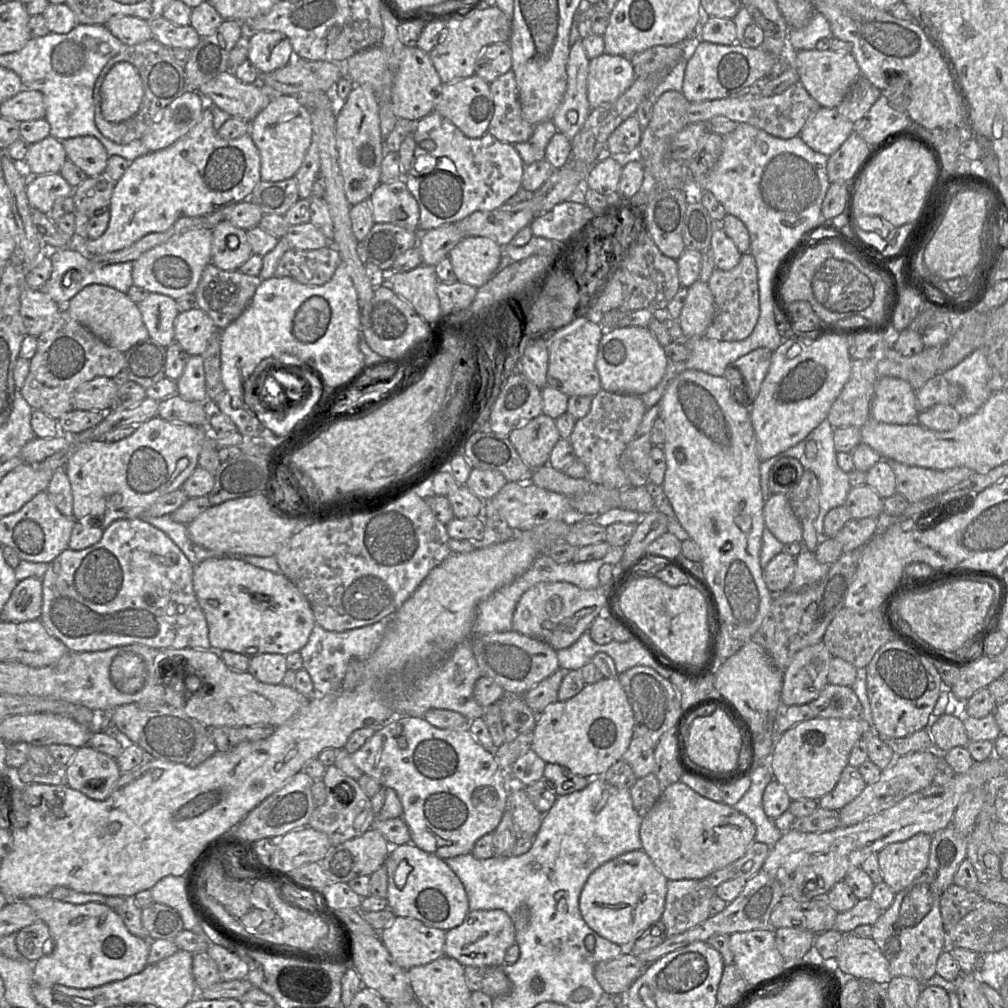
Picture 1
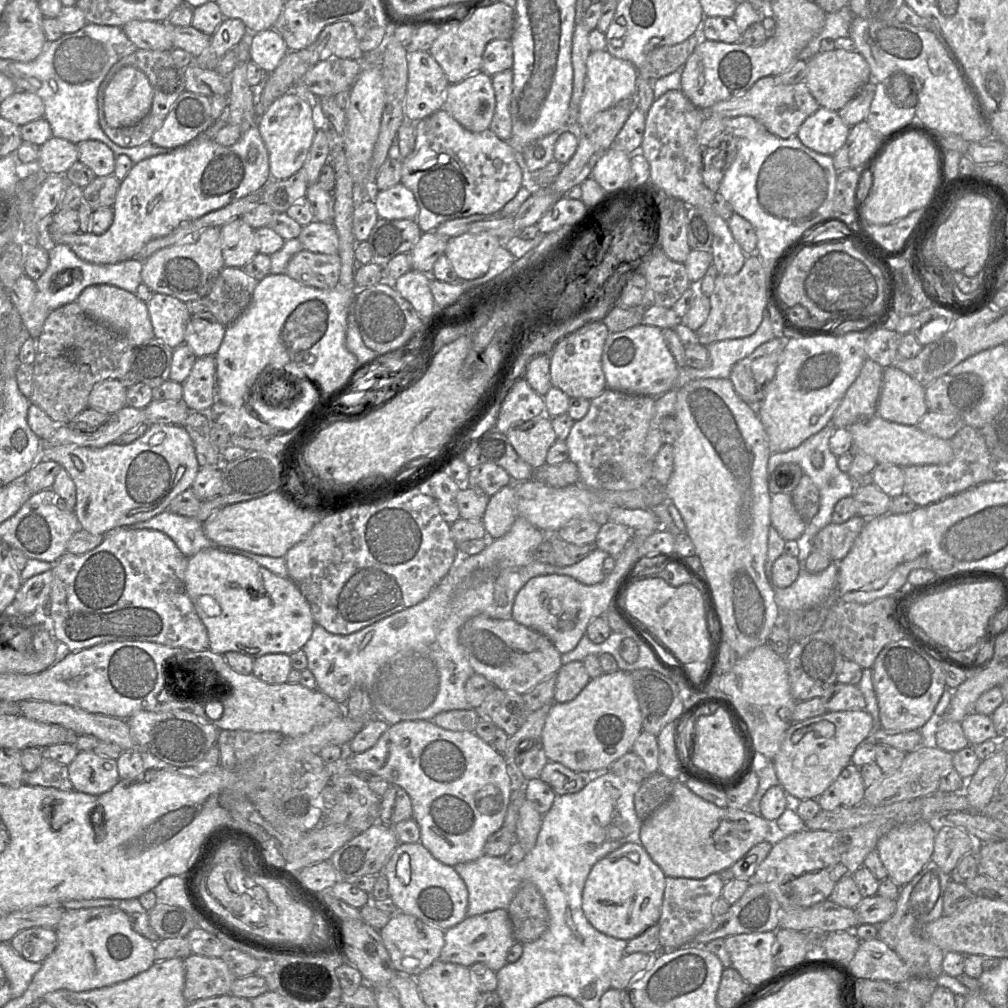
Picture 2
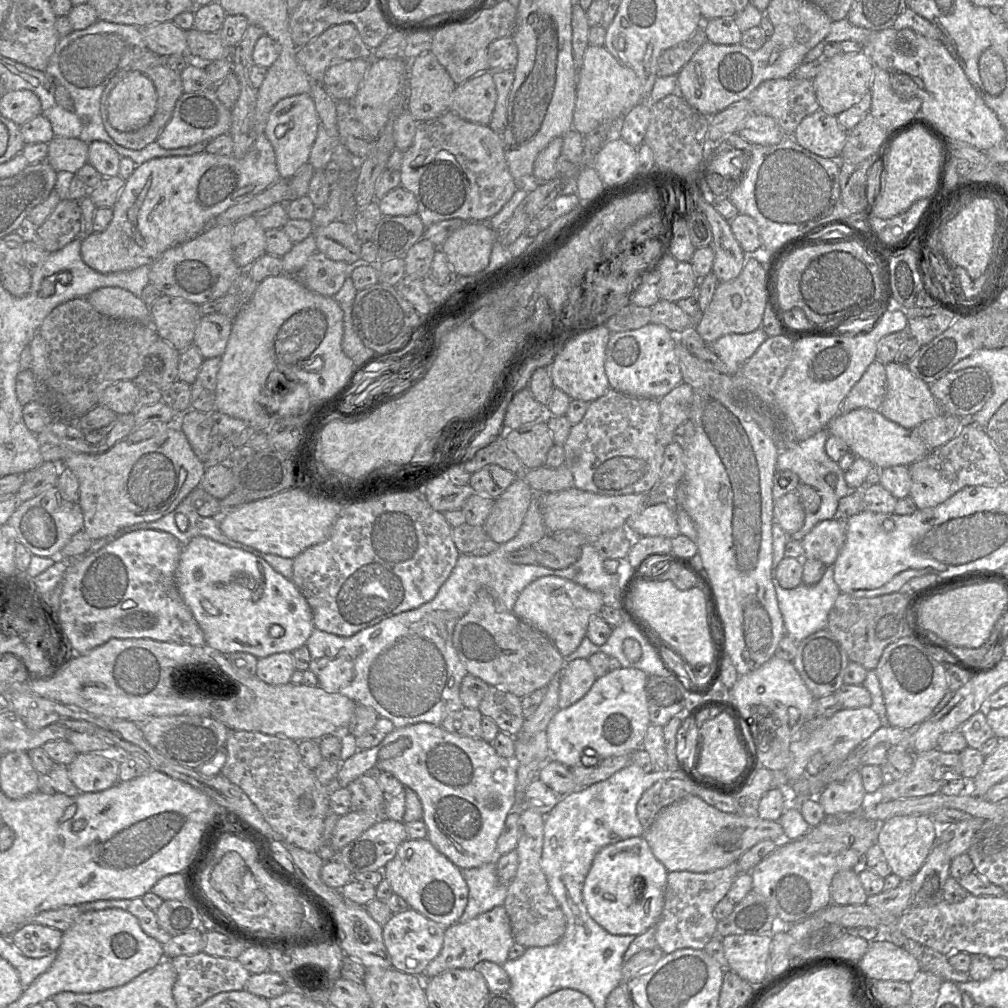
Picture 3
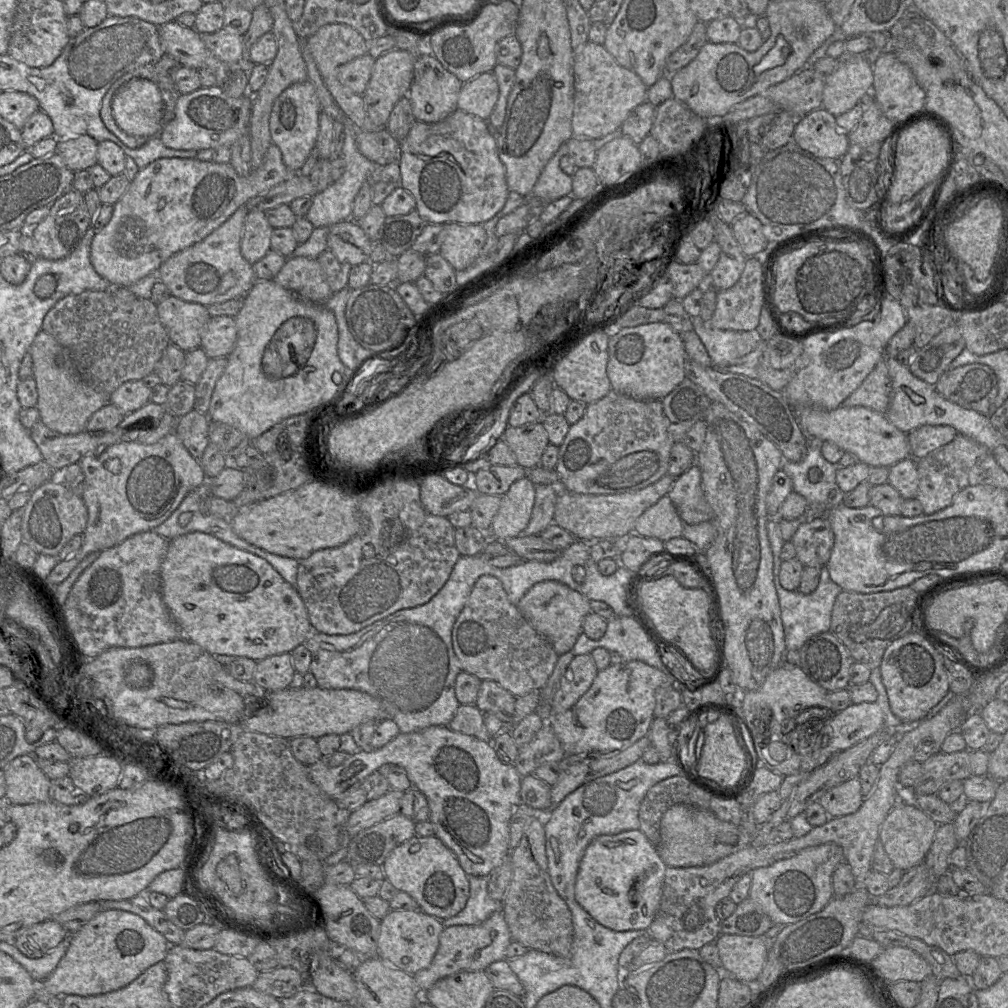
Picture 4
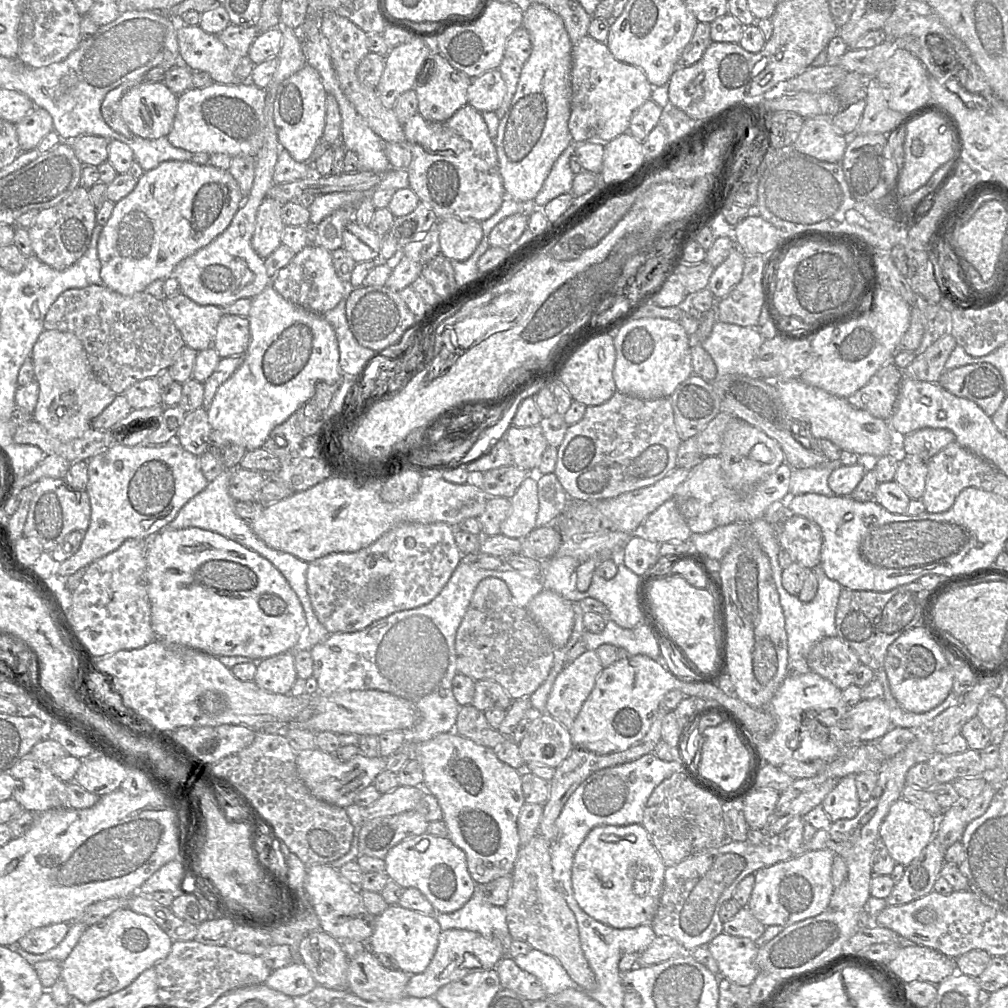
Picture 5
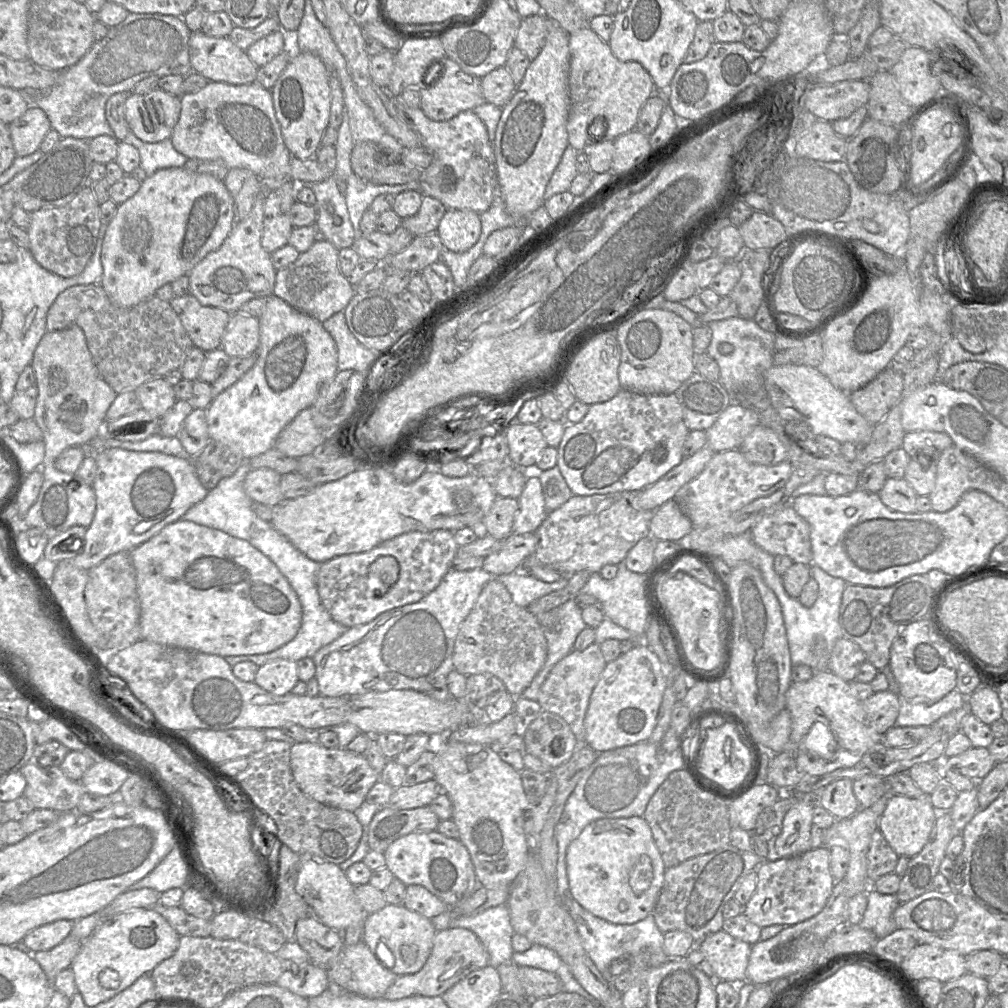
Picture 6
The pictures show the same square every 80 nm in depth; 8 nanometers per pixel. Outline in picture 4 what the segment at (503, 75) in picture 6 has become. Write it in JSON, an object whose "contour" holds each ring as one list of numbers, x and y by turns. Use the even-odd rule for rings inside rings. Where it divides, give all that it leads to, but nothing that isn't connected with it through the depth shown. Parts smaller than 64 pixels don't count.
{"contour":[[493,72,482,73,463,83,458,109,488,120,499,97,499,86]]}

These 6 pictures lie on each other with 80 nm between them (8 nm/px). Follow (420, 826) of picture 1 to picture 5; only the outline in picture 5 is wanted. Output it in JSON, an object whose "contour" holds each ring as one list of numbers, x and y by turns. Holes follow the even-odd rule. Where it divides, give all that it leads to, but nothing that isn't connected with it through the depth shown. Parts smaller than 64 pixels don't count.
{"contour":[[456,732,441,733,428,741,411,744,411,758,421,763,424,774,422,786,436,797,448,829,448,838,465,852,469,873,476,884,485,885,499,877,512,875,521,848,517,818,525,803,521,771,502,762,492,748,479,745],[319,748,304,750,296,755,296,766,299,777,316,798,341,808,351,806,357,795,367,786,373,784,376,776,385,770,387,757,379,755,369,758,361,753,348,761,341,761,334,754,326,753]]}

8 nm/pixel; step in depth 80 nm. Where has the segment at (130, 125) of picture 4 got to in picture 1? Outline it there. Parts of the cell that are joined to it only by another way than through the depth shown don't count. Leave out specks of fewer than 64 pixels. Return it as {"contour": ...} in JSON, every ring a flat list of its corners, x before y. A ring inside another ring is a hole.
{"contour":[[128,62,117,63,101,86,103,117,112,123,131,118,139,110,143,95,143,83,136,68]]}

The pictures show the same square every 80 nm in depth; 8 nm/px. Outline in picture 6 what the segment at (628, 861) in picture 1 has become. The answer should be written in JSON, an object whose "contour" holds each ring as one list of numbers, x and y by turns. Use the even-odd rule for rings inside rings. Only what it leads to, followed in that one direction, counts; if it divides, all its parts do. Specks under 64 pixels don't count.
{"contour":[[643,816,603,818,589,823,567,848,567,878,575,900,593,915,614,924,634,924,655,908,664,883,665,866]]}

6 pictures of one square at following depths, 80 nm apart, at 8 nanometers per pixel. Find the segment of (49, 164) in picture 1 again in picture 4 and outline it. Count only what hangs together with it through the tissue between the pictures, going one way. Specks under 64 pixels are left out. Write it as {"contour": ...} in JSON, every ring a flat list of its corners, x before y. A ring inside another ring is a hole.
{"contour":[[88,135,58,139,56,152,67,167,74,172,86,170,97,164,98,142]]}

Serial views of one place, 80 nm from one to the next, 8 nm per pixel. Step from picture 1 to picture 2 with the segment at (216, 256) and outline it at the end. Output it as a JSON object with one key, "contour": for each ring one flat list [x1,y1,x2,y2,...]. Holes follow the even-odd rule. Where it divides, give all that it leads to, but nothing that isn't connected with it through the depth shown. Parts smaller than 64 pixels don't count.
{"contour":[[240,218,220,227,220,238,225,267,243,268,259,253,255,229]]}

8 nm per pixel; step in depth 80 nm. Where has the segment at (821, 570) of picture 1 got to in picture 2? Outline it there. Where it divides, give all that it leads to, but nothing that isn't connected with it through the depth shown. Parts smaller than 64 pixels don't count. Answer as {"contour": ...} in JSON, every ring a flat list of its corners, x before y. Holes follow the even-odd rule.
{"contour":[[800,562,797,579,785,588,773,586,775,600,781,611,806,610,820,604,836,587,838,562,830,565,819,573,811,573]]}

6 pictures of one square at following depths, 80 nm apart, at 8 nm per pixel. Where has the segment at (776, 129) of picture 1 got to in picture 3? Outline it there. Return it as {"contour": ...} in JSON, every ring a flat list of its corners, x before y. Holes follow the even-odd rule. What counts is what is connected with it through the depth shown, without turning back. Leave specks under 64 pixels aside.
{"contour":[[794,77,770,79,762,82,748,97,755,113,770,116,777,121,786,136,792,136,800,122,820,109,813,79]]}

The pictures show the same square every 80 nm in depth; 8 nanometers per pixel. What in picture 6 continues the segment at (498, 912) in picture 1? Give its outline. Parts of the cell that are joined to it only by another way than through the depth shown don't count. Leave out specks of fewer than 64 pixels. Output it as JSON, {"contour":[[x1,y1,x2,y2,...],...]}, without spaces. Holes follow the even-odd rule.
{"contour":[[448,928,437,931,432,951,421,970,414,974,398,976,383,998,398,1000,414,995,441,996,469,973,489,965,489,954,475,933,464,928]]}

